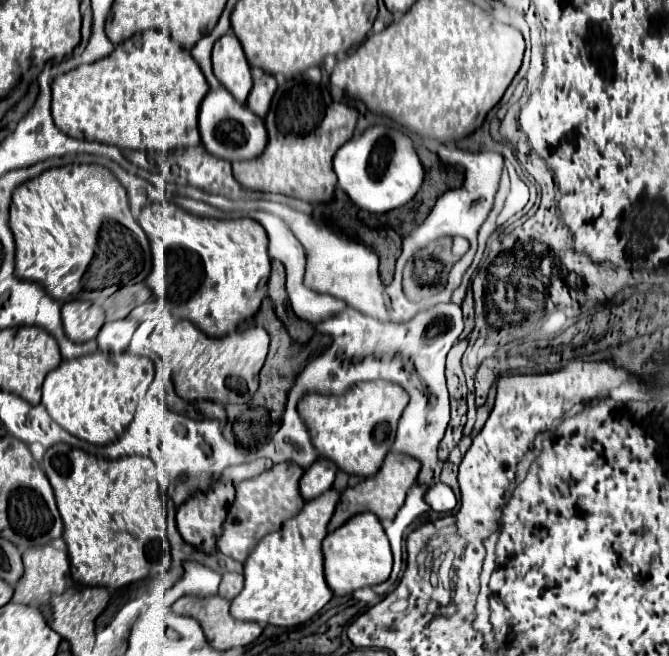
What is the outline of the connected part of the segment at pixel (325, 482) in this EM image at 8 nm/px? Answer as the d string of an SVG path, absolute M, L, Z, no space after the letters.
M318 459L316 463L312 463L312 467L308 467L304 471L304 475L300 477L300 495L304 501L316 499L318 495L322 495L324 491L328 491L334 483L334 477L338 473L338 467L328 461L328 459Z

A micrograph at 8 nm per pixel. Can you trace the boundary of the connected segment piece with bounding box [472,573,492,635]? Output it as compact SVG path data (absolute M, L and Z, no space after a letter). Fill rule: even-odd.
M480 573L480 593L478 593L478 599L476 599L475 612L476 618L472 623L472 629L476 633L482 634L482 628L489 628L492 630L492 625L490 623L490 608L489 608L489 596L490 590L488 588L488 579L490 575L486 573Z

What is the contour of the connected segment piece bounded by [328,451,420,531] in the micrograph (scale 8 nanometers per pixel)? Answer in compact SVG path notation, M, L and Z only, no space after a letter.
M390 451L384 459L384 465L382 469L374 475L374 477L368 477L368 479L362 479L358 481L354 487L346 487L340 495L340 501L336 505L336 511L328 523L328 531L334 531L338 529L340 525L344 525L350 517L358 515L358 513L364 513L364 511L372 511L380 521L392 521L398 513L398 509L402 507L404 499L406 499L406 493L408 489L416 483L416 477L418 477L418 471L420 471L420 463L414 459L414 457L408 457L408 455L402 455L402 453L394 453Z

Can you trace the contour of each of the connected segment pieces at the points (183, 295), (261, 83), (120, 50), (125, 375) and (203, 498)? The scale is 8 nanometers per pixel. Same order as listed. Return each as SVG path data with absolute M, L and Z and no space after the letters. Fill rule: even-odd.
M174 203L146 205L138 215L138 223L148 235L154 255L154 267L146 279L146 285L158 299L166 299L170 303L174 317L192 321L208 337L224 337L240 321L252 317L260 309L270 277L270 257L266 251L268 237L260 223L254 219L198 217Z
M268 73L262 75L260 79L256 79L254 87L252 87L250 95L248 95L248 101L246 101L250 111L254 111L256 115L260 115L264 119L268 109L270 109L270 101L272 101L272 97L276 93L276 87L278 87L276 79L272 75L268 75Z
M146 31L116 45L110 57L58 75L52 81L52 117L56 127L74 139L116 145L120 149L168 153L200 145L198 109L206 93L208 83L192 55L180 49L180 45L168 35L160 31Z
M92 353L62 361L48 373L42 385L42 405L48 415L68 433L94 445L118 439L134 417L138 401L146 395L154 379L154 363L140 355Z
M216 479L214 487L210 491L196 493L192 499L182 503L176 513L176 523L178 523L178 531L180 531L182 539L204 553L214 553L216 541L222 535L222 525L224 525L228 507L232 503L234 503L234 487L232 487L232 483L222 483L220 479Z

